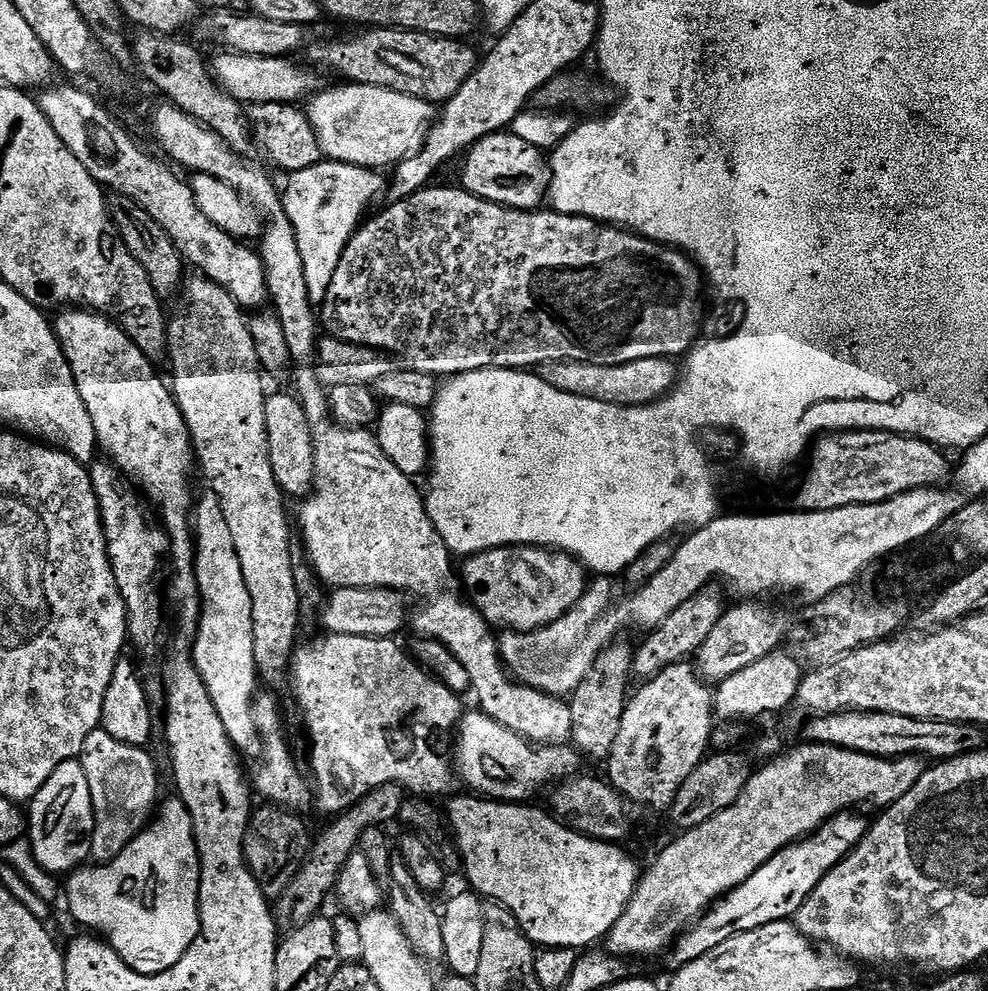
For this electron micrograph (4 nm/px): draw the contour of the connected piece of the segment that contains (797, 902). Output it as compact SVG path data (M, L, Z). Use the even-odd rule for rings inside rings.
M845 810L837 816L831 816L811 836L778 850L778 854L774 854L774 858L763 864L742 886L717 900L671 949L671 967L682 968L685 964L702 958L702 954L714 950L714 946L722 946L722 942L743 932L758 930L770 922L792 920L806 898L810 898L818 882L822 882L822 878L826 878L826 874L830 874L830 870L834 870L834 866L842 863L862 842L870 824L858 813L856 810Z

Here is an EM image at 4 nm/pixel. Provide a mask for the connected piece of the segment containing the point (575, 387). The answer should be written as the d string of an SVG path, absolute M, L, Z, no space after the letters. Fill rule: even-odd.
M663 356L654 358L638 358L625 364L606 364L592 358L584 360L548 360L535 365L536 375L546 382L546 386L554 386L554 390L562 390L562 394L574 394L578 398L594 398L594 402L610 402L618 406L638 406L652 404L669 395L672 385L678 379L678 368L671 359Z

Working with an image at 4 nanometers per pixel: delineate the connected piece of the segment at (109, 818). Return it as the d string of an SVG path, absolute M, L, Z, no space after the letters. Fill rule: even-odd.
M102 727L88 735L78 759L82 770L86 770L86 782L90 782L90 798L94 806L91 859L107 862L122 854L122 850L126 850L126 846L130 846L133 838L153 819L158 804L156 791L160 788L156 764L148 750L118 742L118 738L110 738Z

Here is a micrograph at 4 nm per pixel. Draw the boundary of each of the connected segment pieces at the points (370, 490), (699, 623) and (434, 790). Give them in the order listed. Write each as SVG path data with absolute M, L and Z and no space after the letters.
M309 366L309 368L301 370L296 378L294 395L299 400L300 405L304 407L304 413L312 431L312 448L316 452L316 479L310 495L303 501L303 504L305 504L304 509L300 512L300 532L304 535L304 548L308 551L309 556L307 556L307 559L310 561L317 576L332 590L338 588L390 588L394 592L407 594L409 597L411 597L410 595L417 596L420 599L420 605L417 606L416 613L413 616L411 613L410 628L412 624L413 630L417 632L415 634L417 637L442 642L446 646L446 650L450 650L450 654L454 654L454 658L458 658L458 662L462 662L462 666L466 666L466 674L470 674L470 682L472 683L471 691L473 693L476 692L477 698L480 699L479 707L487 716L493 716L500 724L506 725L510 730L514 730L519 736L523 736L525 740L530 740L537 746L541 744L568 744L572 739L571 706L569 701L558 696L551 696L545 692L539 692L536 688L530 688L526 684L519 683L506 671L506 665L500 654L500 645L497 637L495 635L492 637L493 629L488 621L485 620L481 612L473 606L471 600L462 591L461 577L458 575L457 569L456 572L452 569L453 553L449 552L446 542L440 537L434 522L428 517L428 505L422 492L420 496L419 490L416 489L417 481L411 476L402 474L402 470L398 470L398 466L394 466L394 462L390 462L390 458L386 458L382 446L376 441L375 435L367 427L345 427L333 419L329 408L329 389L320 381L320 377L316 375L315 367Z
M709 586L703 592L699 592L694 598L682 602L666 622L662 622L659 628L653 628L647 633L644 645L635 649L632 658L632 672L640 678L651 678L662 670L666 670L672 664L678 664L695 657L700 651L702 642L710 638L710 630L718 626L720 619L724 617L726 603L724 596L716 589L716 586Z
M331 634L323 638L317 644L297 647L290 665L292 692L312 739L317 806L331 814L343 813L386 783L399 785L420 798L455 793L458 773L450 755L450 737L457 731L462 715L461 697L421 668L409 653L407 656L395 639Z

